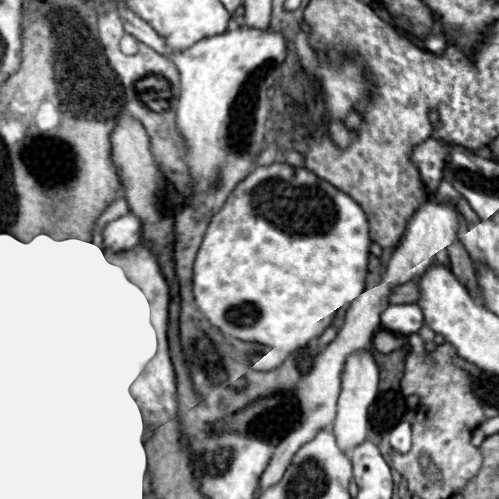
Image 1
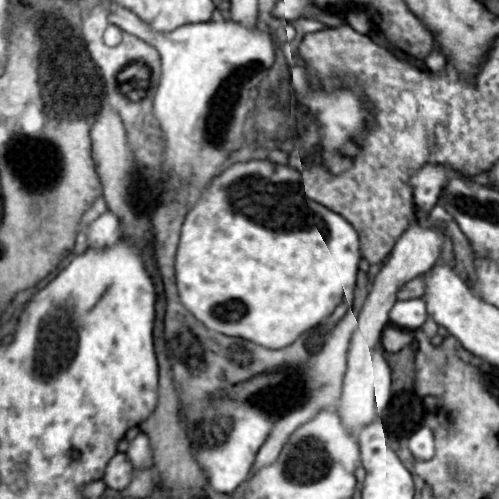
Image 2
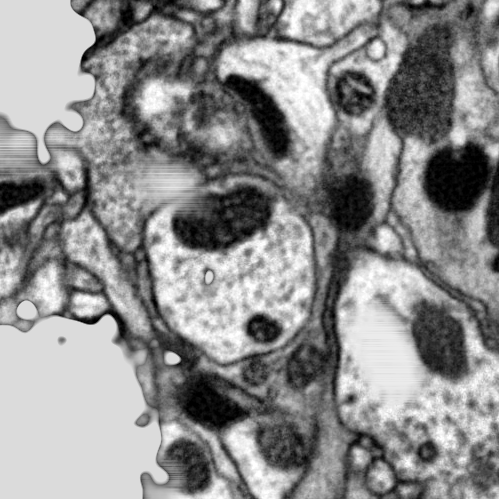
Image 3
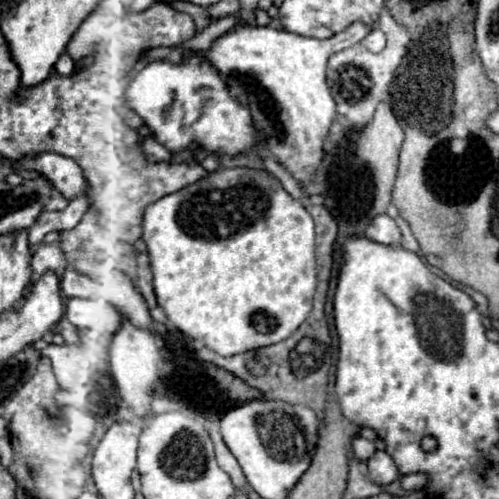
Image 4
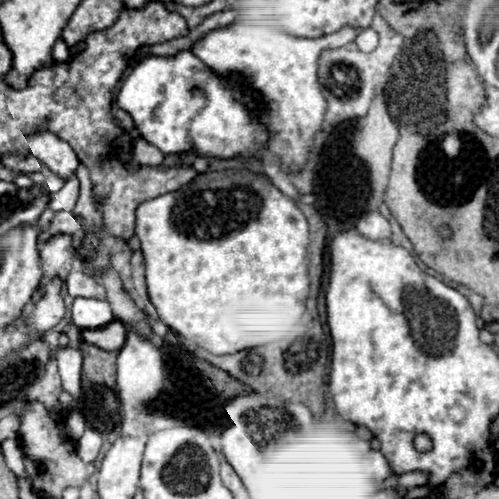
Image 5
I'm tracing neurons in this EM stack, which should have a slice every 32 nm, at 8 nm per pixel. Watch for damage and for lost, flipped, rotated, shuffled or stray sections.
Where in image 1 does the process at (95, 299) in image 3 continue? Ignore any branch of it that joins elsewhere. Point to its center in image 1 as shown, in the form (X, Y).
(402, 320)

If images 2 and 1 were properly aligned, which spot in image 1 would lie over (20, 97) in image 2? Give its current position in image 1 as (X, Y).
(36, 94)

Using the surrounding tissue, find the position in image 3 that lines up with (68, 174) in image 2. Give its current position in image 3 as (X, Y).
(423, 189)

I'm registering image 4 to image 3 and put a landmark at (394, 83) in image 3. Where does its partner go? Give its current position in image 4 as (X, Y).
(395, 75)

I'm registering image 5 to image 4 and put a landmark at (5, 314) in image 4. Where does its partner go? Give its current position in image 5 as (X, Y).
(11, 315)

